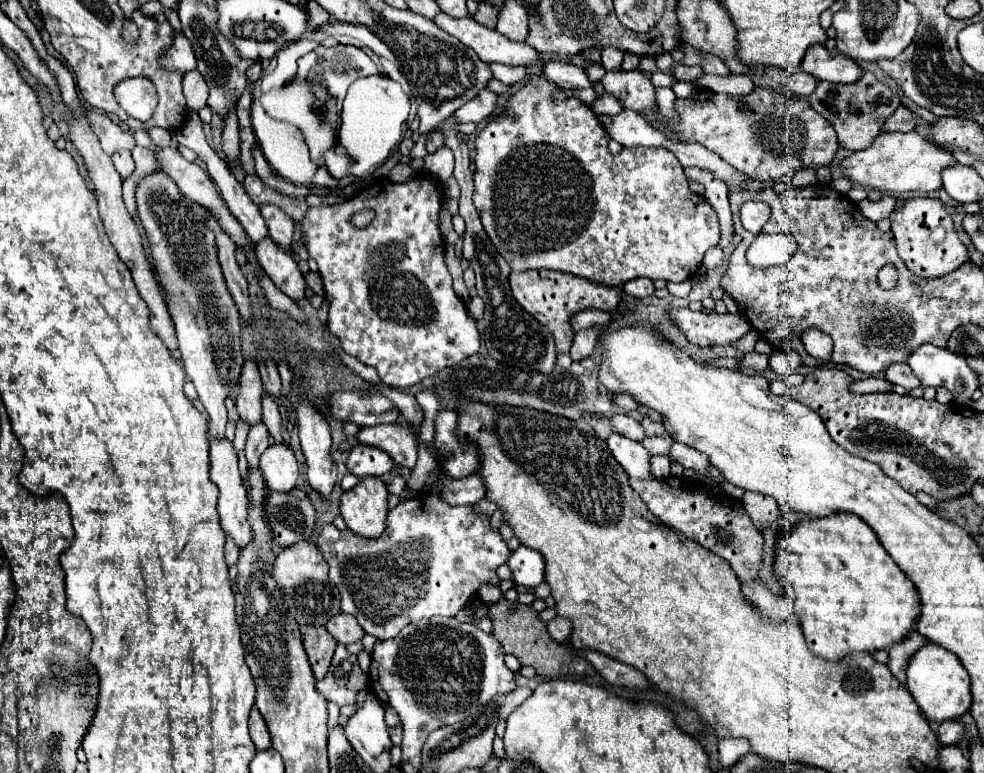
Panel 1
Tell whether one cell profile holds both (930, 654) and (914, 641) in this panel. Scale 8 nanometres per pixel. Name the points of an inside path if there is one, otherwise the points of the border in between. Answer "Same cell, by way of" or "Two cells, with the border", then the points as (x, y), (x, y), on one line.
Two cells, with the border (906, 684), (906, 670), (909, 661), (911, 660), (911, 657), (921, 647), (924, 647), (928, 643)

